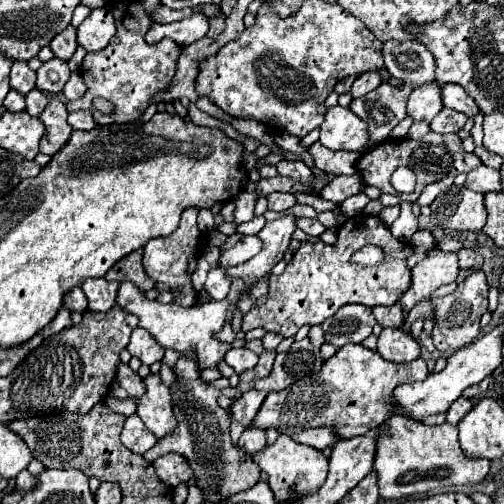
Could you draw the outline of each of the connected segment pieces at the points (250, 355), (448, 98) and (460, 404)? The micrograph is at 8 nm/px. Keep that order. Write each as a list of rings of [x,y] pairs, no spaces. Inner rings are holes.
[[[246,347],[230,349],[226,353],[226,363],[240,375],[242,371],[246,371],[246,369],[250,369],[250,367],[254,367],[258,363],[258,355],[254,351],[246,349]]]
[[[442,83],[442,103],[444,107],[450,107],[454,111],[462,111],[468,117],[474,117],[478,113],[476,103],[470,99],[470,95],[464,91],[464,87],[454,85],[454,83]]]
[[[466,397],[456,399],[456,401],[450,405],[450,409],[446,411],[446,423],[456,425],[456,423],[470,411],[470,407],[472,407],[472,401],[470,401],[470,399],[466,399]]]

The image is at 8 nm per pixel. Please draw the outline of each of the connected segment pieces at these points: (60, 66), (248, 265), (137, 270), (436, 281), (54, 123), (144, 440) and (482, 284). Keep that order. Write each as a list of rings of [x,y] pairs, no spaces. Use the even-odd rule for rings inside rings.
[[[52,57],[50,61],[42,63],[42,67],[36,71],[36,87],[44,93],[56,95],[62,91],[68,77],[70,77],[68,63],[64,59]]]
[[[282,215],[276,221],[268,221],[264,225],[264,229],[258,233],[258,237],[264,241],[264,247],[258,255],[254,255],[250,261],[230,267],[228,275],[232,275],[232,279],[242,277],[242,279],[252,279],[252,283],[244,289],[250,291],[250,287],[264,275],[270,273],[270,269],[284,257],[290,241],[292,241],[292,233],[296,231],[296,215]]]
[[[142,249],[126,255],[124,259],[120,259],[120,263],[116,263],[108,273],[106,279],[108,281],[132,281],[138,285],[140,291],[148,291],[152,289],[152,279],[148,279],[144,267],[142,267]]]
[[[428,251],[426,259],[412,269],[412,287],[400,297],[402,309],[410,311],[418,301],[430,299],[438,287],[456,281],[458,271],[456,253]]]
[[[52,97],[46,109],[40,115],[40,121],[46,127],[46,133],[40,141],[40,151],[46,155],[54,155],[70,137],[72,125],[66,121],[68,111],[64,107],[64,101],[58,97]]]
[[[138,415],[128,417],[120,439],[124,441],[126,449],[130,449],[132,453],[140,453],[140,455],[158,443],[158,439],[144,427],[144,423]]]
[[[476,269],[458,285],[458,289],[452,295],[432,299],[434,311],[436,311],[436,325],[432,331],[432,341],[438,351],[455,352],[470,345],[472,341],[476,341],[476,337],[480,333],[480,317],[488,309],[486,295],[488,295],[486,275],[484,275],[484,271]]]

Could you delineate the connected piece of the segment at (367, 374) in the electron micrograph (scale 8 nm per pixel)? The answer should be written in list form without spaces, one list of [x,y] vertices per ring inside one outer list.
[[[344,345],[322,365],[316,375],[308,377],[308,381],[292,383],[292,387],[280,393],[268,393],[250,427],[272,427],[284,435],[292,435],[294,431],[310,427],[330,427],[338,439],[364,435],[372,427],[382,425],[392,413],[392,391],[396,385],[422,381],[426,375],[428,369],[422,357],[414,359],[412,363],[396,365],[382,359],[378,351],[366,349],[364,345]]]

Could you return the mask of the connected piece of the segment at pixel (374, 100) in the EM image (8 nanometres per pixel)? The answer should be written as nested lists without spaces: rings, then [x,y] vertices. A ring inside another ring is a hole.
[[[380,83],[364,97],[352,99],[350,109],[368,123],[372,143],[384,141],[390,131],[406,117],[406,101],[412,89]]]

